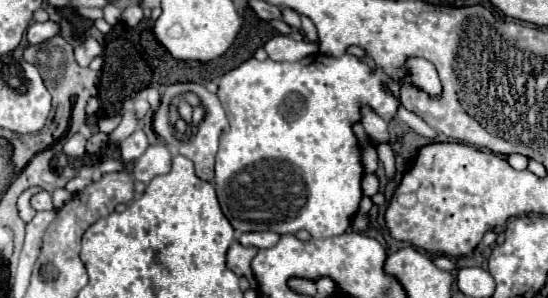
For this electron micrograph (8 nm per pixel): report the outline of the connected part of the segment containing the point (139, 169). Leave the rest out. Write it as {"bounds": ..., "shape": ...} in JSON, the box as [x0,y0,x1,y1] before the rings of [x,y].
{"bounds":[134,143,170,183],"shape":[[[158,143],[146,149],[146,153],[134,163],[134,179],[142,183],[150,183],[156,175],[164,175],[170,171],[170,153],[166,145]]]}

